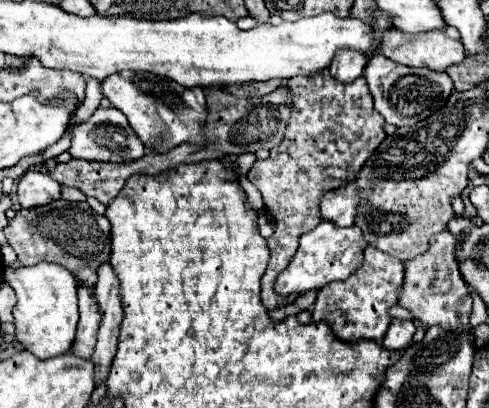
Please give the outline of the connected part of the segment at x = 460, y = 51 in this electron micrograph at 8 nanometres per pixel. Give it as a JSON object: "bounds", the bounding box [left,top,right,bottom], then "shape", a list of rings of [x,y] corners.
{"bounds":[381,28,465,72],"shape":[[[391,28],[383,34],[381,52],[393,62],[407,66],[425,66],[441,72],[451,64],[461,64],[465,58],[463,44],[449,38],[445,30],[407,34]]]}

